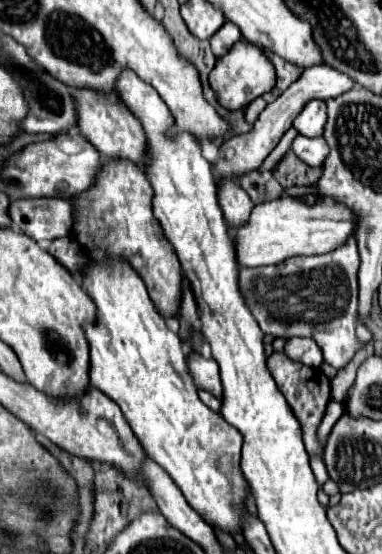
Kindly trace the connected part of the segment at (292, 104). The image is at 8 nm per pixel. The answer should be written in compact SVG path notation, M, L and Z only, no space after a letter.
M320 63L320 65L314 65L314 67L304 69L304 73L300 75L300 79L294 81L294 85L286 89L286 93L282 93L274 103L270 103L260 113L260 117L256 119L252 131L248 131L244 135L230 137L230 139L226 139L222 143L222 147L220 147L220 161L216 163L216 179L222 179L222 177L238 177L240 173L248 173L252 169L258 169L262 165L262 161L268 157L268 153L278 145L278 141L284 135L284 131L292 127L294 117L300 113L300 109L310 99L322 99L322 101L326 101L330 97L338 97L342 93L350 91L354 85L356 83L350 77L346 77L338 69L332 69L326 63Z

